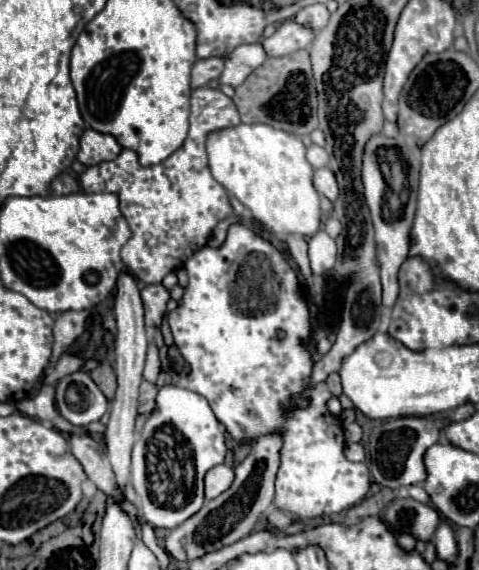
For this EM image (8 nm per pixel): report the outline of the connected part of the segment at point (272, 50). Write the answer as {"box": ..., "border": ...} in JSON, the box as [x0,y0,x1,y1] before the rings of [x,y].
{"box":[261,20,313,58],"border":[[[287,20],[287,22],[279,24],[277,32],[271,38],[261,40],[261,44],[263,44],[267,56],[277,58],[277,56],[293,54],[295,50],[305,50],[311,44],[311,40],[313,40],[311,28],[299,26],[297,22]]]}

